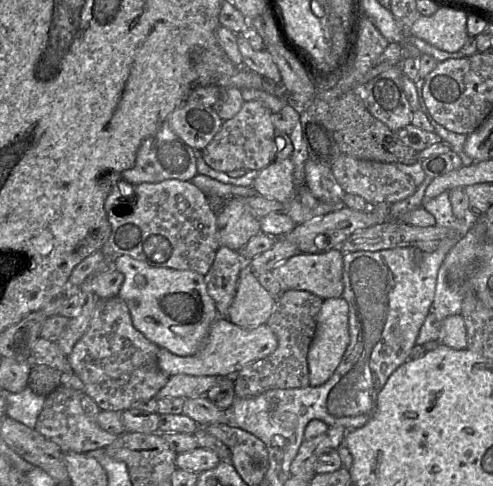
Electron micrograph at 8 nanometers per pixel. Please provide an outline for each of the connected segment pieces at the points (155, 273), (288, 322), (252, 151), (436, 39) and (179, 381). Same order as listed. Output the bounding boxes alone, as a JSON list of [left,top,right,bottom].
[[112,255,218,356],[234,289,322,398],[200,101,274,172],[408,7,470,53],[155,374,223,399]]

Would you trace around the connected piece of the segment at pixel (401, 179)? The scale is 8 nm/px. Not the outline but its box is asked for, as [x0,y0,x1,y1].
[330,154,417,207]

